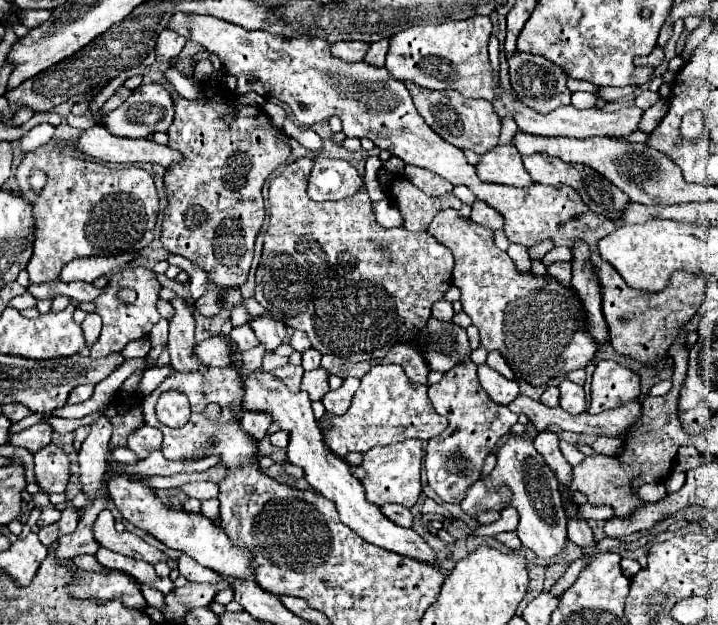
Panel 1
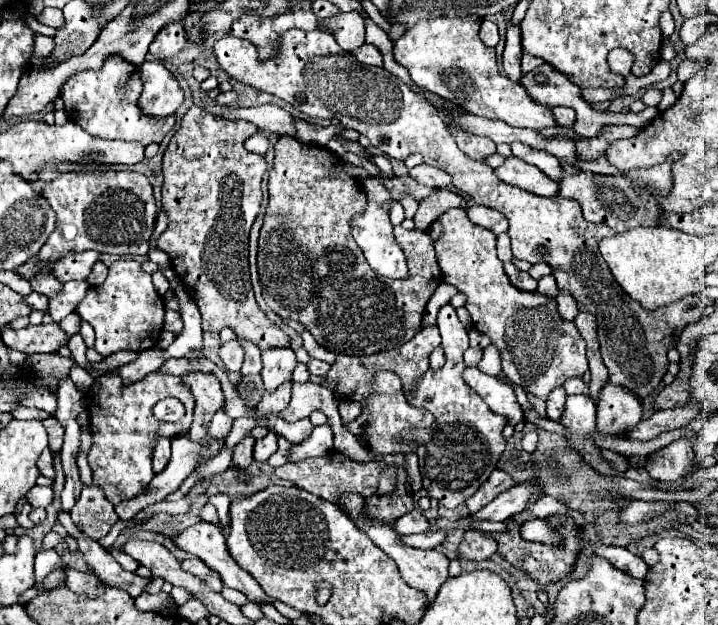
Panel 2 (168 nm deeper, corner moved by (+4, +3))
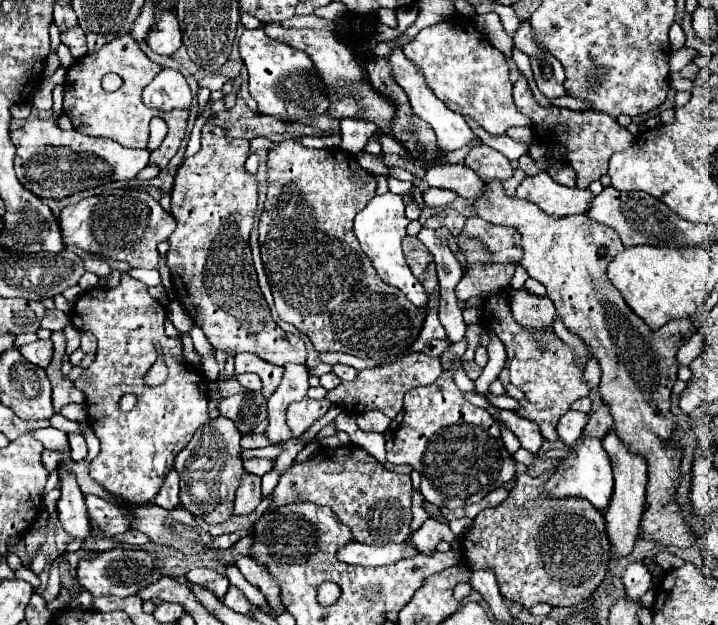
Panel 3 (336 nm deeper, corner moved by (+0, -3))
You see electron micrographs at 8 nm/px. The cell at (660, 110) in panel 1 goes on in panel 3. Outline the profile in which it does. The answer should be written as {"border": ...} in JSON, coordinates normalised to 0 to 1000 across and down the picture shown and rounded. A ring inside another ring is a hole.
{"border":[[[723,120],[723,130],[714,139],[714,155],[717,155],[717,168],[720,174],[740,187],[740,200],[745,210],[745,219],[753,232],[762,235],[784,235],[787,242],[787,261],[792,267],[801,270],[804,277],[804,299],[806,302],[818,302],[823,290],[831,290],[837,280],[845,277],[845,264],[848,264],[848,251],[859,242],[873,238],[876,232],[882,232],[882,216],[868,206],[854,187],[843,184],[843,181],[826,181],[823,174],[818,178],[795,178],[795,174],[779,174],[779,171],[756,171],[745,162],[734,126],[728,120]]]}

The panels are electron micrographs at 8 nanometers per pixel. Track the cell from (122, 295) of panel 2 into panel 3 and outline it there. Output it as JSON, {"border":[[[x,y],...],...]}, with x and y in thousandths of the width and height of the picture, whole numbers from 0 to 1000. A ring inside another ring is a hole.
{"border":[[[171,437],[166,459],[124,462],[102,491],[102,520],[110,530],[130,533],[138,546],[132,581],[127,581],[102,613],[118,632],[124,680],[141,706],[141,722],[127,738],[124,754],[152,789],[185,805],[210,802],[219,792],[219,782],[224,782],[233,757],[241,750],[247,725],[258,718],[269,693],[291,674],[291,606],[255,578],[252,539],[230,536],[230,510],[233,494],[208,472],[202,453],[177,437]],[[216,549],[227,558],[235,600],[233,613],[208,619],[199,603],[219,574]],[[177,629],[191,635],[191,648],[185,658],[171,661],[166,654],[166,638]]]}

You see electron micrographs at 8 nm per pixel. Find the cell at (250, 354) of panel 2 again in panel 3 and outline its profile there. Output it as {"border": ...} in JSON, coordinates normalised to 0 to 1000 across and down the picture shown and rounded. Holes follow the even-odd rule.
{"border":[[[355,597],[330,600],[330,610],[333,610],[344,626],[364,626],[364,606],[361,606]]]}

